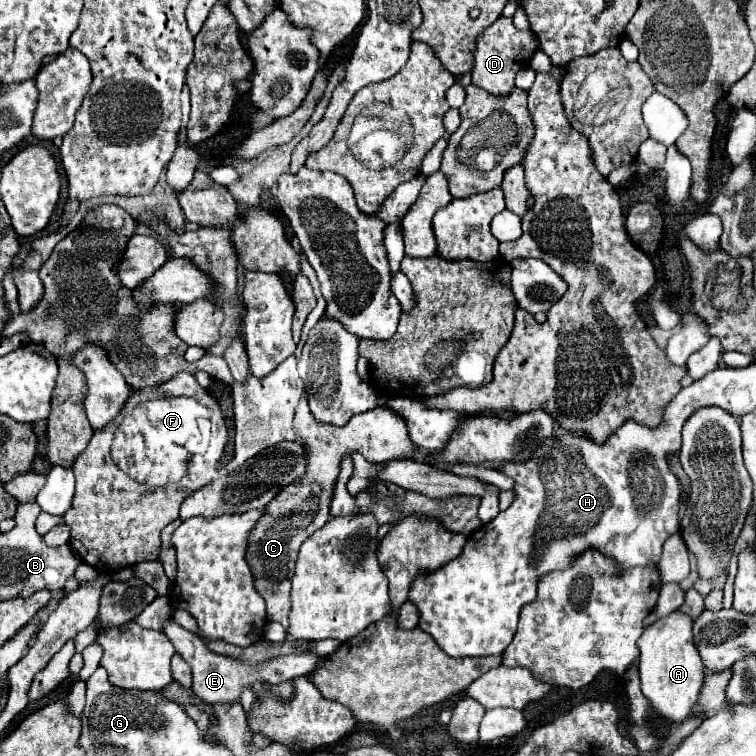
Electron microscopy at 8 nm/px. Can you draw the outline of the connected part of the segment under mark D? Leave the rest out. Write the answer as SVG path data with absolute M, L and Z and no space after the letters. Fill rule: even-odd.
M498 18L492 26L488 26L482 36L476 42L474 52L474 68L472 68L472 84L488 90L496 96L506 96L514 88L514 76L516 70L526 68L530 62L530 56L536 52L538 40L532 32L516 30L512 24L512 18Z

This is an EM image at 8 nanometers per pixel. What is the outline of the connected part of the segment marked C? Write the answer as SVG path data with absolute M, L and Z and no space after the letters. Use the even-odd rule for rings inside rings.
M302 398L294 416L294 428L298 430L298 442L302 442L308 450L308 470L304 478L284 486L272 502L264 508L262 518L254 524L248 534L246 546L246 562L254 576L254 588L266 600L268 618L274 622L282 622L288 626L290 614L290 586L294 576L294 562L298 558L298 550L302 542L312 536L318 528L322 528L330 516L330 498L332 488L336 484L340 472L340 460L350 456L352 450L360 452L370 462L388 462L400 458L412 458L418 446L410 440L406 420L394 414L386 406L378 406L374 410L356 414L344 426L328 426L318 422L308 408L308 402ZM314 464L314 466L312 466ZM268 582L268 584L266 584ZM280 582L280 584L272 584Z

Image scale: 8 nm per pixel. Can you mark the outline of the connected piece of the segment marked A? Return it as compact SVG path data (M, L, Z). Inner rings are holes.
M676 610L648 626L638 640L642 694L654 710L654 718L666 724L684 722L692 714L704 682L704 666L692 640L692 624L690 616Z

